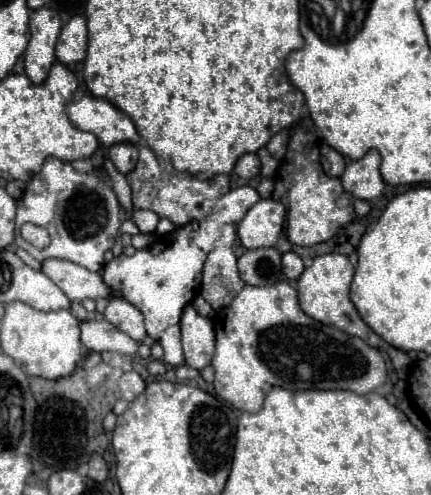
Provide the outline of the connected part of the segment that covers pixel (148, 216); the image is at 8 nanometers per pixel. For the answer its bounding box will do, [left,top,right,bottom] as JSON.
[132,210,158,234]

